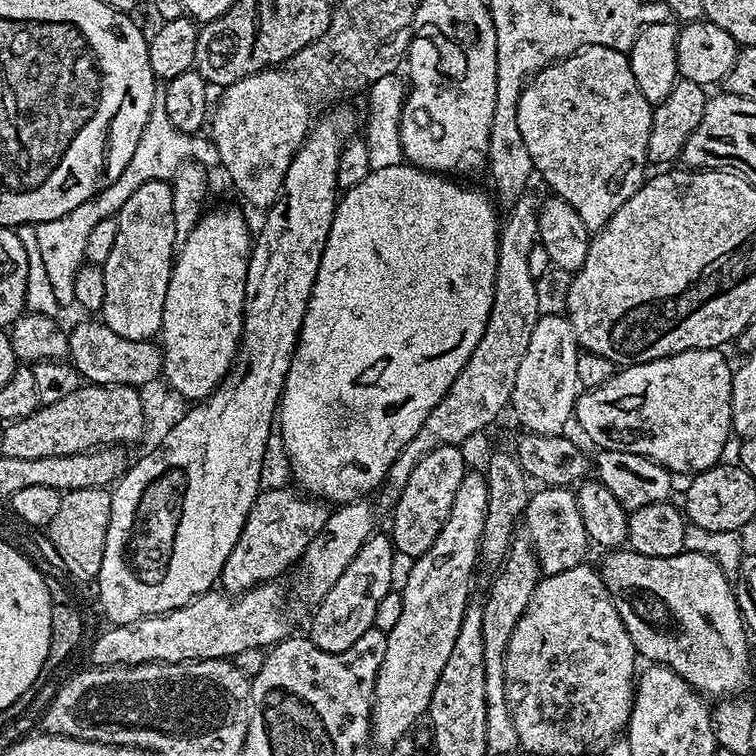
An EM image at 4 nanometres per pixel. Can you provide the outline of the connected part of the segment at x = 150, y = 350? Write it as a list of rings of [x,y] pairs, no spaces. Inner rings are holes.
[[[84,318],[68,332],[70,363],[90,384],[130,384],[145,386],[161,379],[164,371],[164,354],[159,343],[152,340],[122,338],[110,326],[96,318]]]

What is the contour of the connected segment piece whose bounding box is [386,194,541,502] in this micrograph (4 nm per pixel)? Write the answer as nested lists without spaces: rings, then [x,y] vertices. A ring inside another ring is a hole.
[[[525,194],[518,198],[518,202],[514,202],[512,208],[507,209],[505,216],[508,217],[505,220],[503,217],[498,228],[498,266],[494,274],[494,298],[490,306],[490,318],[486,322],[486,330],[482,334],[478,346],[474,346],[474,354],[470,354],[466,366],[462,366],[458,378],[454,378],[454,386],[450,386],[450,390],[446,390],[442,402],[438,402],[438,406],[434,406],[434,410],[430,410],[430,418],[426,418],[426,422],[422,422],[418,434],[414,434],[414,438],[410,438],[410,442],[402,450],[402,454],[398,454],[398,458],[394,458],[394,466],[390,466],[386,481],[389,501],[395,502],[400,499],[406,482],[410,482],[410,474],[414,474],[414,466],[418,466],[418,462],[427,452],[442,446],[463,445],[463,440],[468,440],[471,436],[478,435],[483,428],[490,427],[511,405],[514,378],[518,378],[518,366],[522,366],[526,346],[530,346],[530,334],[534,334],[534,326],[541,318],[538,310],[538,290],[536,289],[538,280],[537,277],[530,274],[530,250],[534,250],[534,246],[540,238],[538,234],[540,205],[539,199],[535,200],[532,194]]]

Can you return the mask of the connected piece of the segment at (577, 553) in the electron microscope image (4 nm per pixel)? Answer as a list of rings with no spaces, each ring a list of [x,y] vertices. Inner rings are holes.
[[[540,486],[529,495],[528,505],[522,514],[523,527],[528,527],[526,539],[536,551],[540,570],[544,576],[562,574],[562,570],[574,570],[574,566],[585,563],[584,556],[590,549],[590,541],[586,534],[586,526],[582,526],[582,510],[578,510],[575,491],[568,486]]]

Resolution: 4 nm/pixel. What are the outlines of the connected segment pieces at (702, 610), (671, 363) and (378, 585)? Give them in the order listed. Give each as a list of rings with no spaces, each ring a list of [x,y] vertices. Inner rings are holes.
[[[612,550],[598,571],[611,593],[612,604],[618,610],[634,642],[637,653],[645,661],[661,664],[678,674],[691,688],[705,697],[732,698],[752,680],[752,652],[748,649],[750,633],[744,615],[736,601],[736,590],[730,576],[719,568],[718,562],[706,553],[683,551],[670,558],[650,558],[631,550]]]
[[[696,348],[694,351],[679,352],[676,355],[667,356],[664,359],[658,359],[654,362],[627,365],[619,369],[615,375],[610,377],[602,386],[593,389],[585,389],[577,396],[576,408],[573,412],[575,423],[578,422],[583,432],[588,436],[589,440],[596,444],[596,448],[608,451],[610,449],[619,452],[634,453],[639,456],[650,457],[656,464],[662,465],[674,474],[679,472],[698,473],[704,472],[708,468],[721,461],[728,436],[732,434],[732,403],[730,402],[730,394],[732,393],[732,366],[729,366],[721,349],[715,348]]]
[[[373,534],[354,554],[354,562],[342,570],[338,582],[330,586],[330,590],[315,605],[316,613],[312,616],[312,632],[310,638],[314,646],[327,652],[341,652],[350,650],[366,630],[374,627],[374,613],[378,610],[378,602],[386,598],[386,594],[393,591],[392,571],[396,568],[398,553],[392,547],[391,539],[387,535]]]

